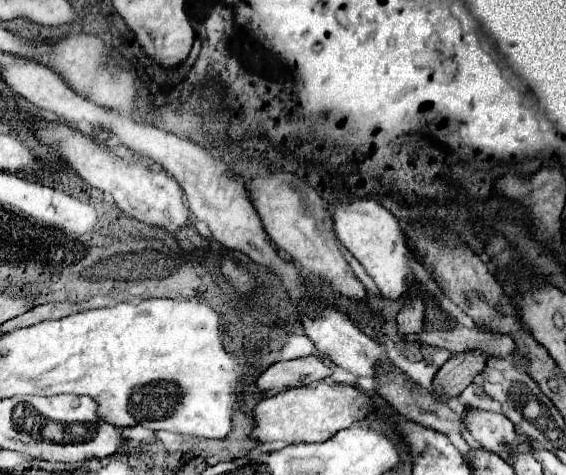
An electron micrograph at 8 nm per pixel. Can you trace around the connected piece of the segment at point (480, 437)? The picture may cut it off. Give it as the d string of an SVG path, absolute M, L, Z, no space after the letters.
M469 407L463 421L475 443L479 443L491 453L509 455L513 445L529 443L527 437L515 433L513 423L503 413Z

